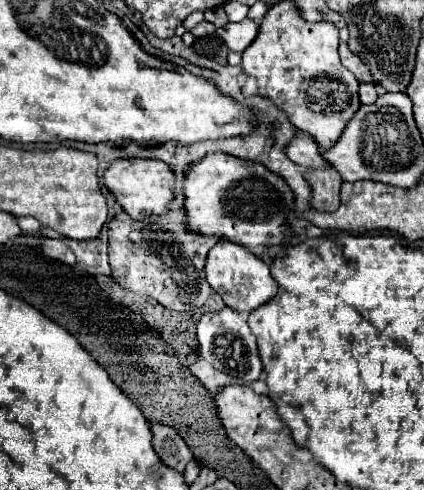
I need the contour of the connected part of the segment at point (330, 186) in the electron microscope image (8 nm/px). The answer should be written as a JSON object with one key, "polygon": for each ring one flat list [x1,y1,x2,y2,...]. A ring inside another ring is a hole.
{"polygon":[[330,167,306,169,304,177,312,187,310,205,314,209,318,209,318,211,338,209,338,189,342,185,342,179,338,177,336,169,330,169]]}

